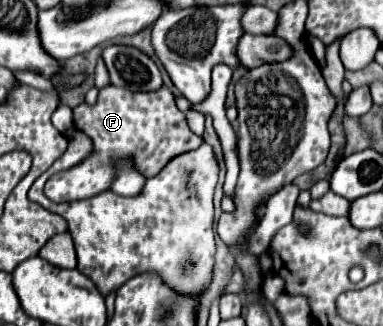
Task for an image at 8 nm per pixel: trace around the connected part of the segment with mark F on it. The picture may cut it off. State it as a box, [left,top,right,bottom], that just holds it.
[44,86,202,202]

